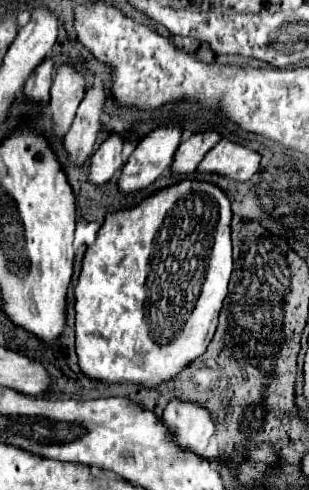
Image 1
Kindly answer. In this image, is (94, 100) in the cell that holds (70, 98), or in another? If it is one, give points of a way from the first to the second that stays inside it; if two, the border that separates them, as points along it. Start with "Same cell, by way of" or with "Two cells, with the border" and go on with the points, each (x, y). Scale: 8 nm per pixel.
Two cells, with the border (64, 138), (74, 121), (76, 110), (84, 99), (87, 88)

